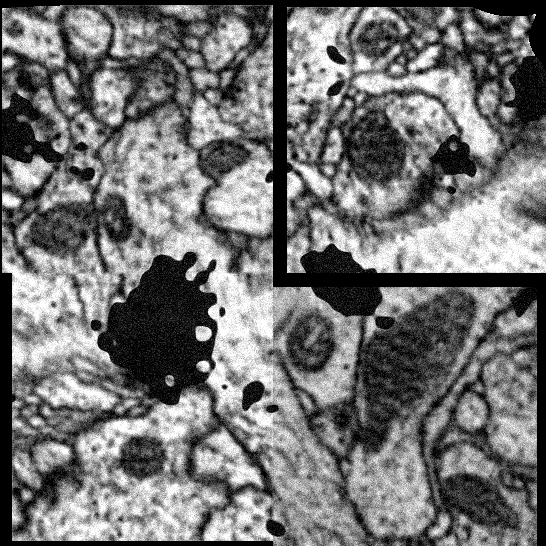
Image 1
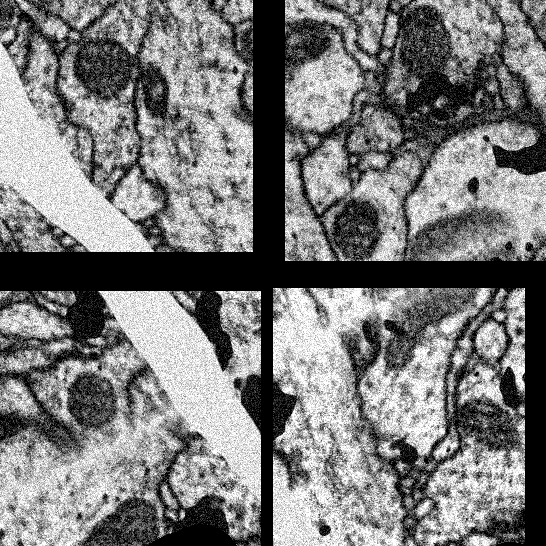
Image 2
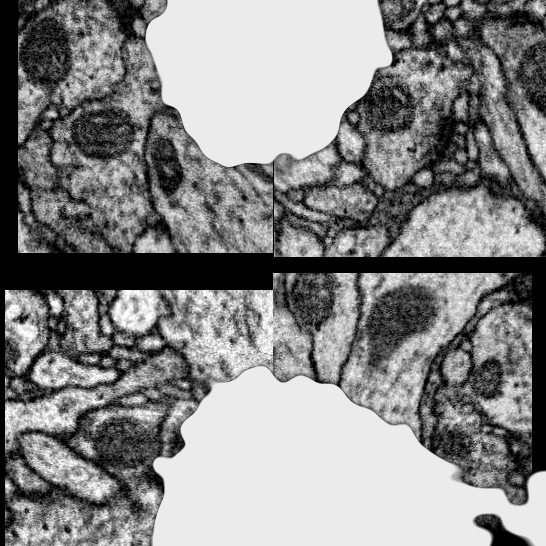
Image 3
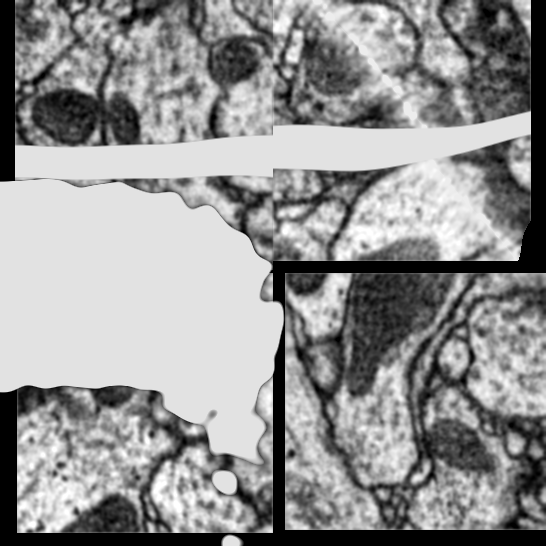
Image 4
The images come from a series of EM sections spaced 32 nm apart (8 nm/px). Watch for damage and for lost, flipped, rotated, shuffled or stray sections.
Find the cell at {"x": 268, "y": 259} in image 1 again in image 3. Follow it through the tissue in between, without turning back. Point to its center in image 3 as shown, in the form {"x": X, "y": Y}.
{"x": 298, "y": 246}

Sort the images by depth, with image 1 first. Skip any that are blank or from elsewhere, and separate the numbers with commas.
1, 4, 2, 3

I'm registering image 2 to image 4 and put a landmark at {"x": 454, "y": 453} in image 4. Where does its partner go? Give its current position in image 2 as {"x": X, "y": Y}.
{"x": 483, "y": 431}

